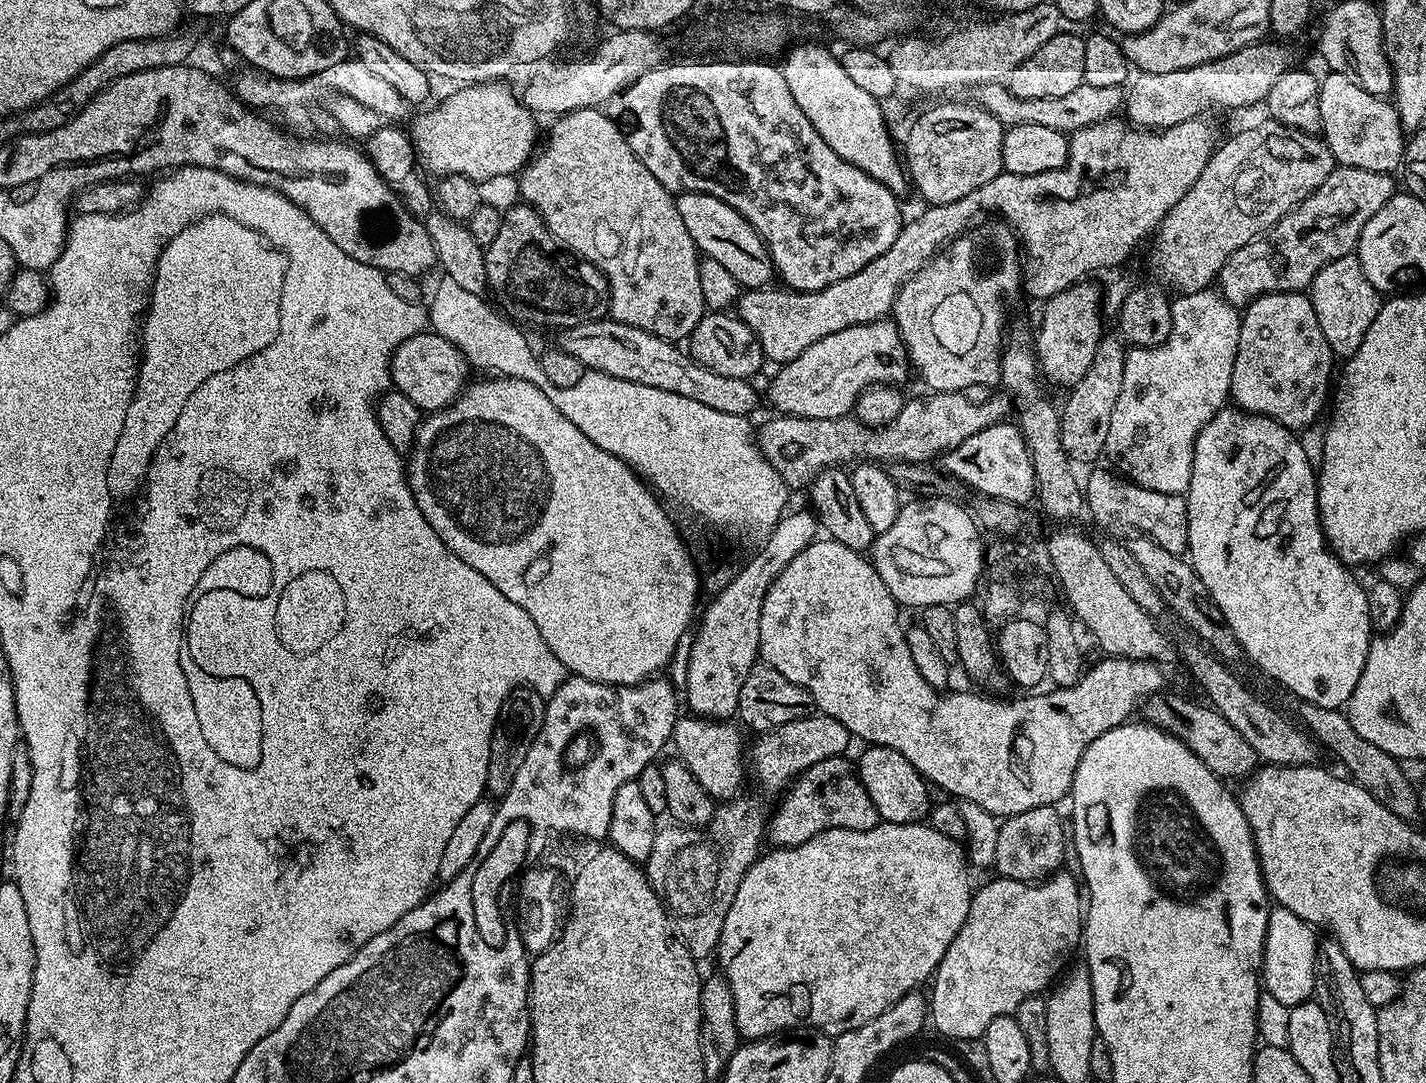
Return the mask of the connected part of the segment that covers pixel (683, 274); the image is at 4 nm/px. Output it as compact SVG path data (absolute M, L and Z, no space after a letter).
M583 108L582 110L566 112L563 116L553 119L551 121L552 129L548 132L548 141L545 144L543 141L539 151L518 173L518 181L520 180L519 199L540 215L552 239L561 249L568 248L564 250L581 260L590 262L608 279L608 289L612 295L610 301L611 319L618 321L618 323L625 323L626 326L638 327L638 329L648 331L649 334L657 335L658 338L664 340L687 341L698 326L698 322L706 314L706 305L702 294L702 278L700 277L701 253L697 249L694 238L690 238L690 234L686 230L686 222L682 222L682 214L678 214L678 206L673 193L667 192L662 186L662 182L658 182L658 178L654 178L654 174L650 174L650 170L646 170L646 166L642 166L642 162L634 154L634 150L630 150L627 135L622 131L619 123L609 113L608 116L600 108Z

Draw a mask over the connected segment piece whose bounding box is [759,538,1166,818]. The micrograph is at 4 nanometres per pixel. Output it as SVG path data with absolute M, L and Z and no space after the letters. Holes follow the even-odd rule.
M817 538L812 541L810 546L806 546L806 550L802 550L802 554L798 554L798 558L794 558L794 562L790 562L790 566L786 566L786 570L782 570L782 574L778 574L778 578L774 578L774 582L762 602L759 659L774 670L778 670L778 674L782 674L782 678L790 678L790 682L794 682L794 686L802 686L807 692L810 692L813 705L823 715L842 722L842 726L846 726L849 737L856 739L857 736L858 739L865 740L863 743L868 746L898 750L898 754L902 754L902 758L906 758L910 762L910 766L914 766L914 770L918 770L929 785L936 787L937 784L942 791L957 796L957 798L952 797L957 801L971 802L982 806L982 810L986 810L991 816L997 818L1022 814L1026 810L1034 810L1038 806L1046 806L1047 804L1059 805L1059 800L1063 796L1065 799L1071 793L1074 774L1078 770L1078 762L1082 758L1082 754L1086 754L1090 742L1094 742L1094 738L1098 738L1103 732L1114 730L1118 725L1125 723L1131 717L1128 715L1135 708L1137 711L1145 700L1163 693L1166 688L1164 672L1160 669L1163 667L1159 663L1151 660L1131 660L1121 656L1110 656L1100 658L1093 668L1091 665L1074 686L1069 688L1053 687L1052 692L1041 691L1039 694L1024 694L1021 695L1024 696L1021 700L991 700L988 696L975 696L972 692L952 692L953 690L945 691L941 695L937 688L930 686L930 682L926 682L926 678L922 678L918 666L914 666L914 658L906 646L905 629L900 628L899 611L901 612L901 609L890 594L890 590L886 590L886 582L882 582L878 570L872 565L871 559L867 555L850 550L850 546L842 546L842 542L837 540ZM1024 718L1028 718L1030 722L1034 722L1038 726L1042 724L1042 728L1038 728L1038 730L1042 730L1044 744L1042 744L1042 756L1038 756L1038 758L1036 756L1028 756L1028 760L1020 758L1020 730L1022 730L1020 722L1024 722Z

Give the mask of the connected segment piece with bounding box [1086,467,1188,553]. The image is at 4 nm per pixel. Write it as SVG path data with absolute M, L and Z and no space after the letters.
M1099 468L1092 470L1097 472L1090 473L1088 484L1086 482L1086 508L1088 512L1092 511L1098 527L1108 528L1112 520L1117 520L1124 528L1136 528L1132 530L1151 536L1154 542L1158 542L1158 546L1166 550L1183 553L1187 549L1188 501L1184 496L1158 494L1154 490L1135 486L1124 488L1125 481L1115 471L1112 473Z

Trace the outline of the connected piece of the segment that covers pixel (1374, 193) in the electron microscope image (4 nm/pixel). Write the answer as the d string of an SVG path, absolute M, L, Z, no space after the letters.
M1337 166L1332 173L1300 203L1297 208L1274 225L1269 232L1250 241L1245 248L1238 250L1222 266L1218 277L1218 291L1225 300L1237 306L1247 306L1267 292L1304 292L1311 289L1312 279L1330 262L1343 256L1355 253L1356 243L1360 240L1362 226L1378 214L1390 202L1390 198L1397 195L1398 184L1392 181L1393 177L1387 172L1362 170Z

